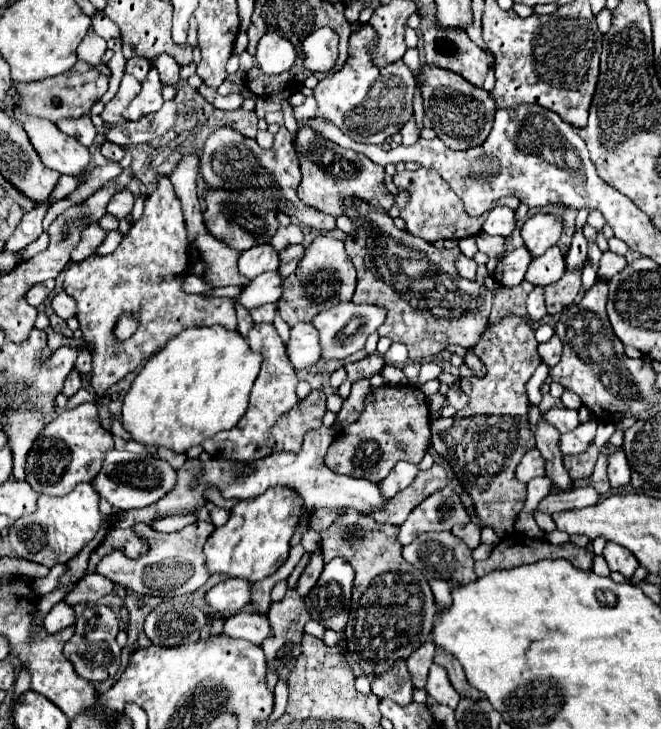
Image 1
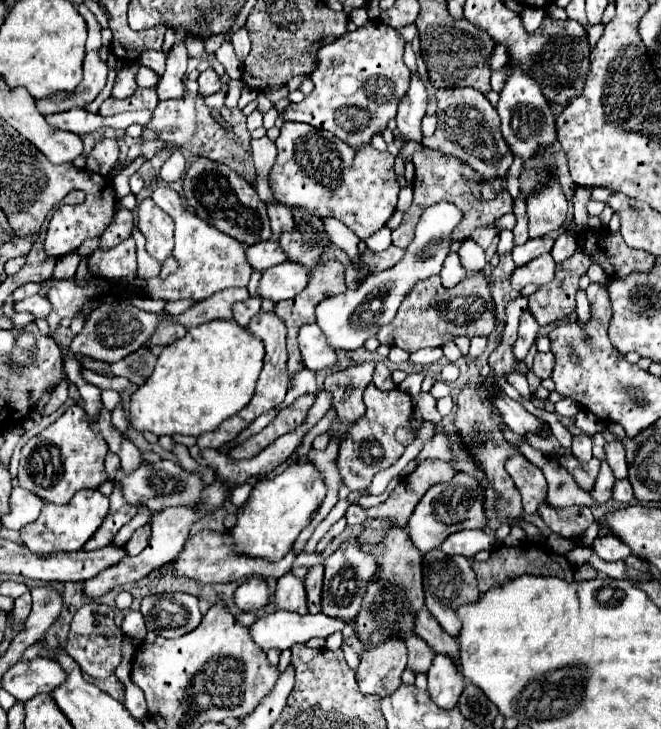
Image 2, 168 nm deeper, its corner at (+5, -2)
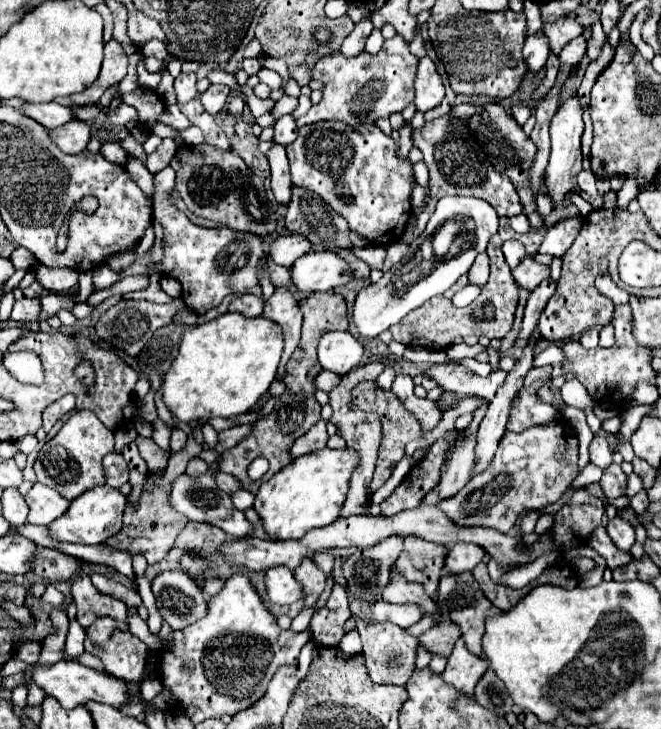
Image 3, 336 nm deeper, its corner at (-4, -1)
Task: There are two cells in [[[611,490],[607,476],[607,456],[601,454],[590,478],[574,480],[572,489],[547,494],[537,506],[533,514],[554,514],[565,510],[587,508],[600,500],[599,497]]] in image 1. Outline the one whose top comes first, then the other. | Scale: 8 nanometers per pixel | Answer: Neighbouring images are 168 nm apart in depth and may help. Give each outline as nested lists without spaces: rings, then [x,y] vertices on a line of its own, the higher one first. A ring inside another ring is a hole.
[[[601,454],[601,460],[597,460],[590,478],[574,480],[574,482],[572,482],[572,489],[585,487],[595,489],[599,497],[607,494],[607,492],[611,490],[607,476],[607,456],[605,456],[605,454]]]
[[[592,487],[574,488],[569,491],[547,494],[533,514],[554,514],[565,510],[587,508],[600,500],[599,494]]]

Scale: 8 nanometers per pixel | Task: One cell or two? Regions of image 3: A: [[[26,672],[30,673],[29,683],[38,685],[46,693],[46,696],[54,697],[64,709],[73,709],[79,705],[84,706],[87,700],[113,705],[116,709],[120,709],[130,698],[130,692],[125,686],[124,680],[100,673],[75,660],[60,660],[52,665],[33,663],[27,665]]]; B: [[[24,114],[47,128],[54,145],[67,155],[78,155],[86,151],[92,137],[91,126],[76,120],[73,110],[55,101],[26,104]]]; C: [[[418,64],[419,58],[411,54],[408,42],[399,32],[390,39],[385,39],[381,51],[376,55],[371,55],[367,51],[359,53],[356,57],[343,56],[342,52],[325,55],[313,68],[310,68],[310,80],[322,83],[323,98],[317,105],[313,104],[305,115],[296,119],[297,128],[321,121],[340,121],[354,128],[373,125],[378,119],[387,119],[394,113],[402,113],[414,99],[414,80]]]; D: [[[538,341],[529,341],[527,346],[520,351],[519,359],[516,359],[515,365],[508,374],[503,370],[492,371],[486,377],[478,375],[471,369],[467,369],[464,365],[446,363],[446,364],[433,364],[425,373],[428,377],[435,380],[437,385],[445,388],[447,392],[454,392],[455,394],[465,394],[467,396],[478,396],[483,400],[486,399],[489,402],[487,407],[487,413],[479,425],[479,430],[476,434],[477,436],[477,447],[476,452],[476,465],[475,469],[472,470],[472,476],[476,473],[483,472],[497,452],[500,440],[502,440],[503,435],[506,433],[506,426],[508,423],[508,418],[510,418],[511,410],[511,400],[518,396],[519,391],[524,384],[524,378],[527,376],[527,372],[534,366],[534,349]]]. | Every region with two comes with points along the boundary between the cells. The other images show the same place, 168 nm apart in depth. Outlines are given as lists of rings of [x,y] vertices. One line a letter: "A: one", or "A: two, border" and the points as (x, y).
A: one
B: two, border (75, 120), (70, 120), (48, 130)
C: one
D: two, border (506, 374), (501, 386), (491, 397), (490, 402)

